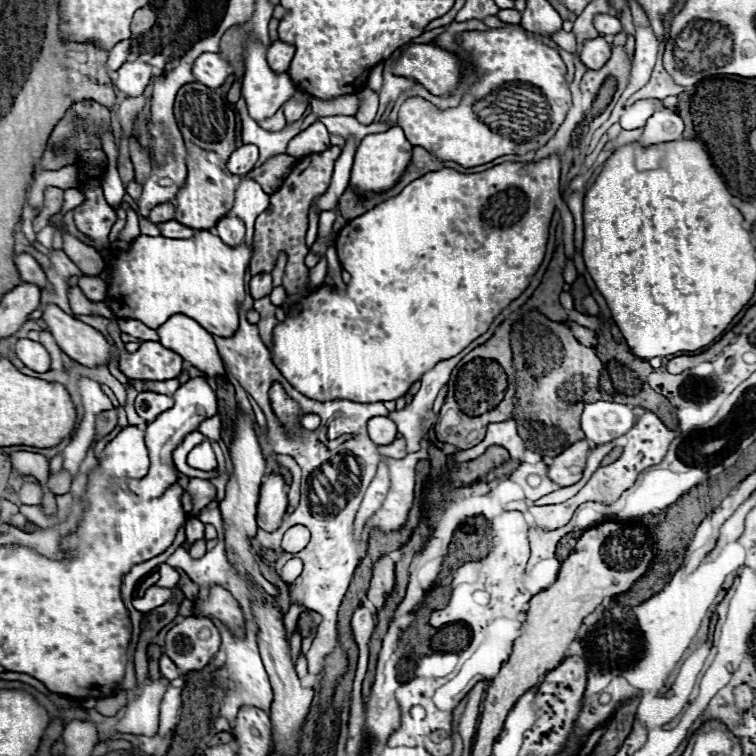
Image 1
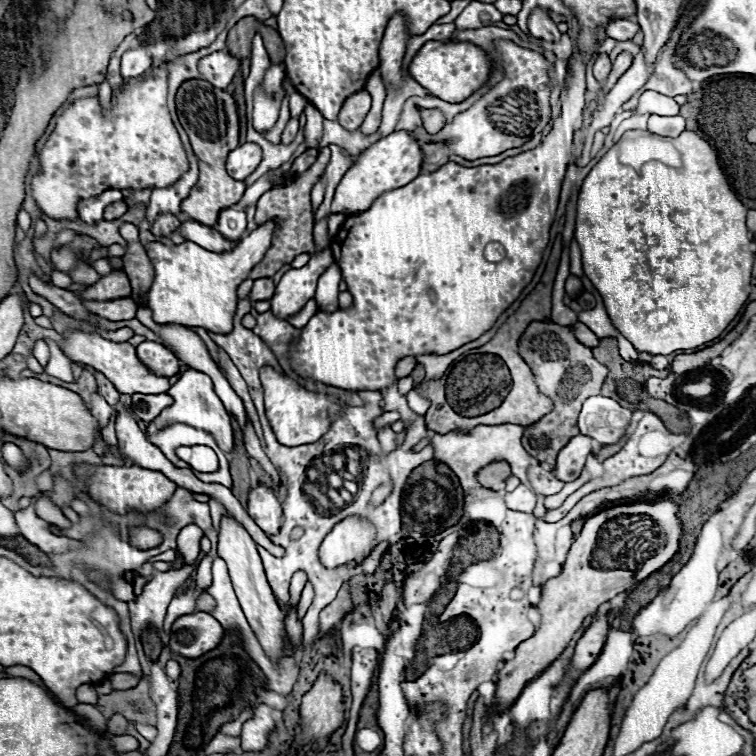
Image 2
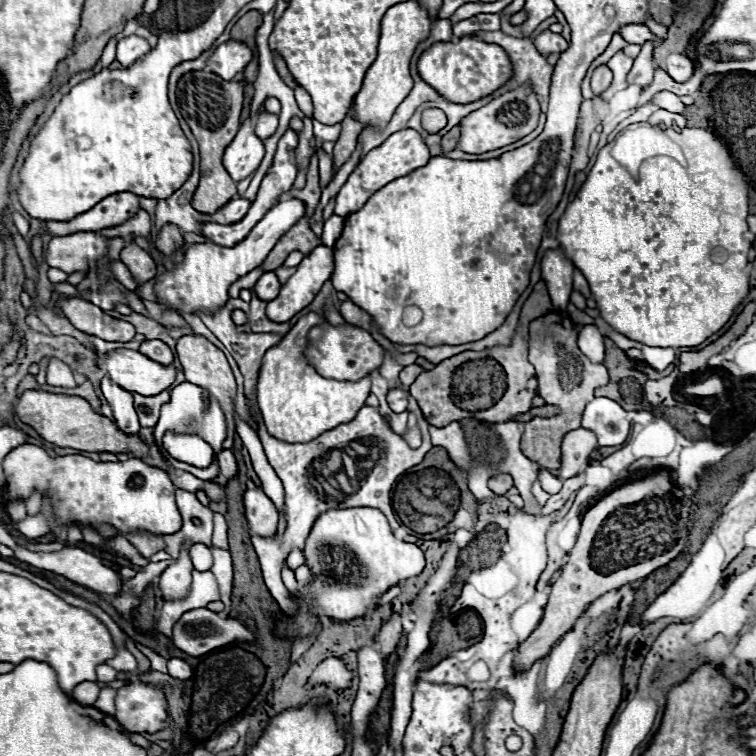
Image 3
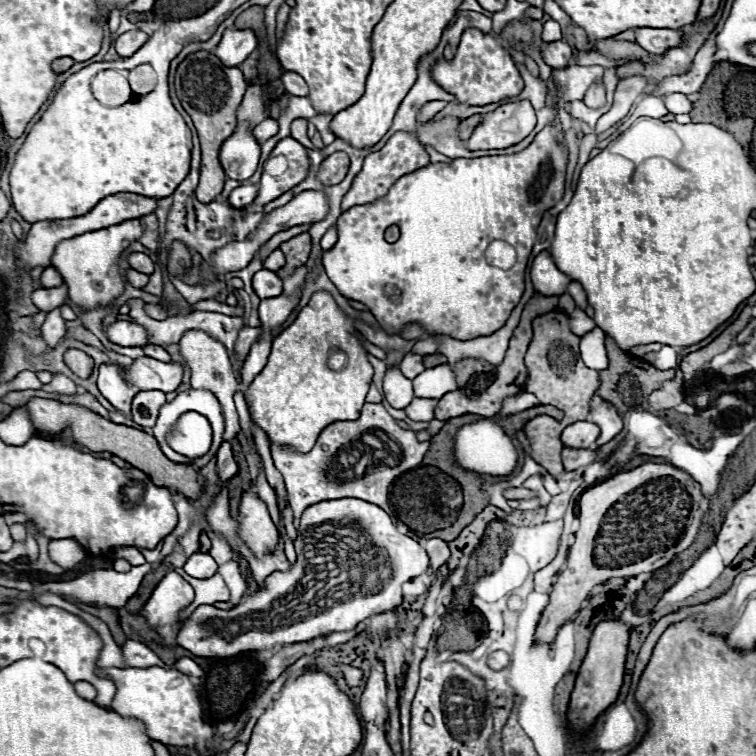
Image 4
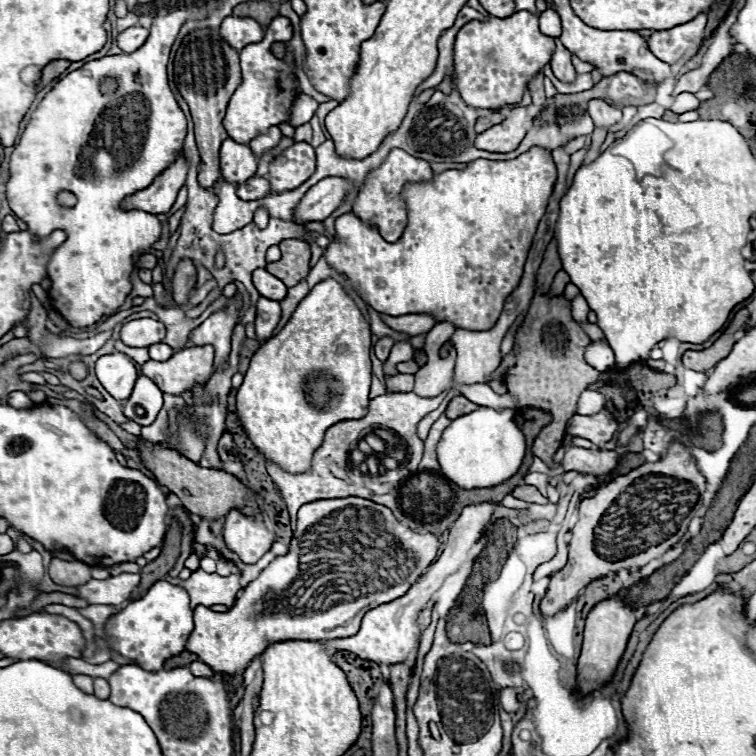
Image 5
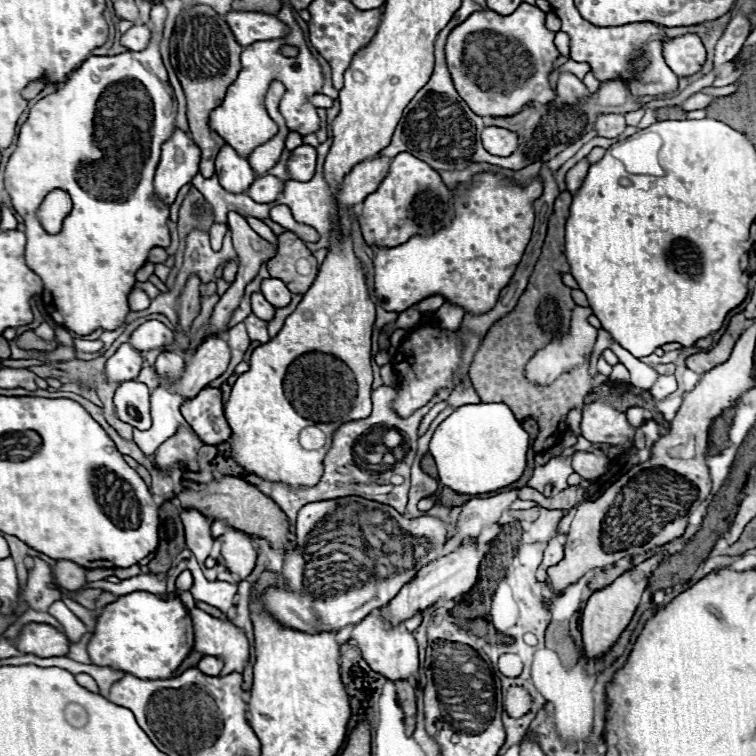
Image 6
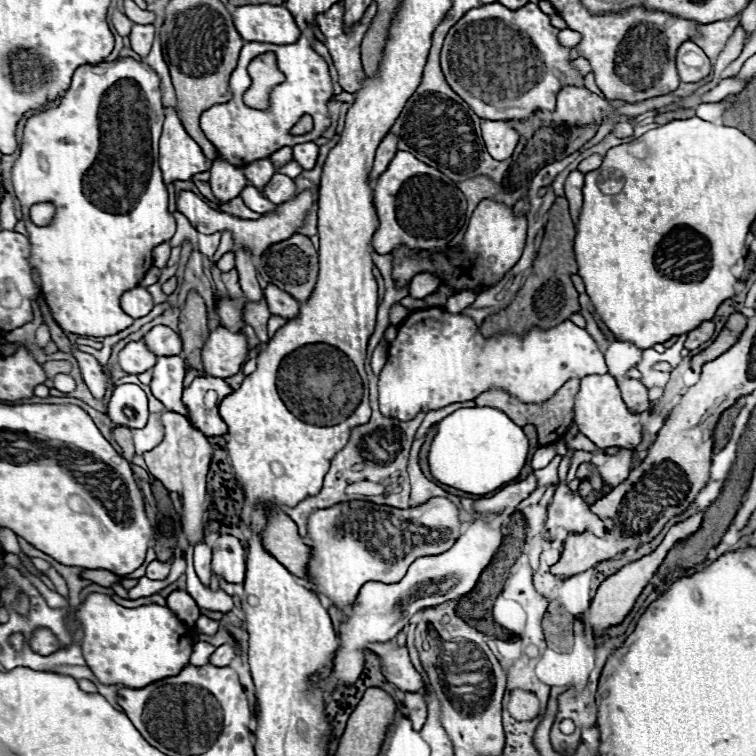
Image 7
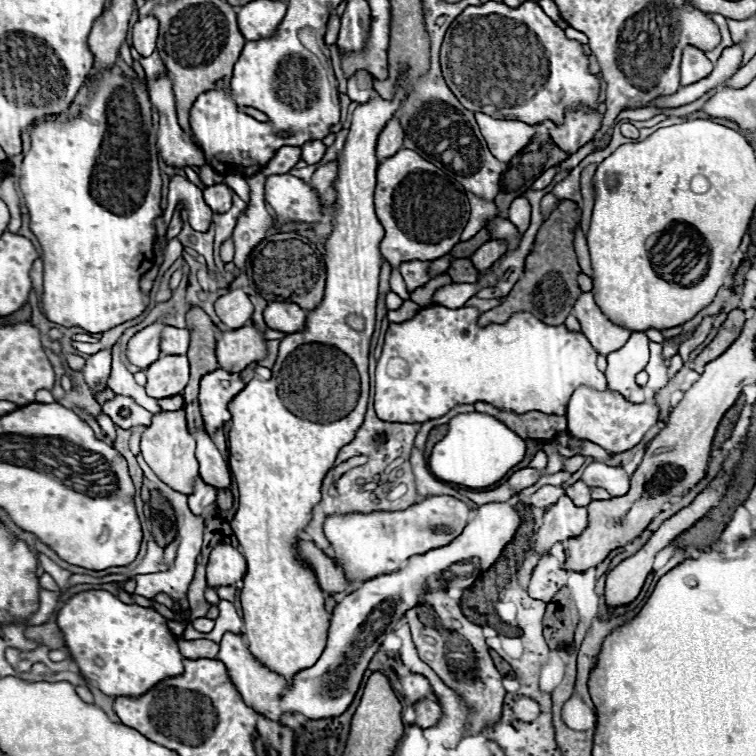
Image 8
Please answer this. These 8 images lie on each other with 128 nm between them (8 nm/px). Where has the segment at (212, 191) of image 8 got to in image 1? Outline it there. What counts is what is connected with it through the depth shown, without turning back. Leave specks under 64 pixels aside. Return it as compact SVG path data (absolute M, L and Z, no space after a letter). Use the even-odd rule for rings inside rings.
M244 144L232 152L228 160L228 170L236 176L244 176L250 170L254 170L256 160L258 160L258 148L254 144Z

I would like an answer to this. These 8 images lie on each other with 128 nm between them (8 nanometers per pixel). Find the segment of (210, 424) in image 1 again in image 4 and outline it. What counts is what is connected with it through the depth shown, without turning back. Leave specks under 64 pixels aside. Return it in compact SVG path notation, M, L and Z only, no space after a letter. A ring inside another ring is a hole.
M190 330L186 332L180 342L180 354L182 354L182 360L184 364L190 368L190 382L194 388L204 388L204 390L210 390L216 394L220 406L222 406L222 414L224 414L224 440L232 440L238 432L240 432L240 426L238 426L238 414L236 414L236 408L234 408L234 392L238 390L238 382L234 378L234 372L232 372L232 362L226 354L226 348L224 344L220 344L218 340L210 338L206 332L200 332L200 330Z

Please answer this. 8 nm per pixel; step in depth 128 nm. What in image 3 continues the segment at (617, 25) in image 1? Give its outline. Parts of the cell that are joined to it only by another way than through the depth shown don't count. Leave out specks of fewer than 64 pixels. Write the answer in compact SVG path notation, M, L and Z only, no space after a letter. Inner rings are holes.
M626 24L618 30L618 34L628 42L628 44L644 44L648 40L654 40L652 32L644 24Z

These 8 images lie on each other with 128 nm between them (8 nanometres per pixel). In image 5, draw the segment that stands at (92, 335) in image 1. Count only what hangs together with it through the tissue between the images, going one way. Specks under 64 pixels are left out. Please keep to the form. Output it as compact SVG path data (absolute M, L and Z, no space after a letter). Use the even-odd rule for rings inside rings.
M194 346L176 352L170 360L148 360L140 374L150 378L164 394L184 394L196 382L204 382L212 374L212 346Z

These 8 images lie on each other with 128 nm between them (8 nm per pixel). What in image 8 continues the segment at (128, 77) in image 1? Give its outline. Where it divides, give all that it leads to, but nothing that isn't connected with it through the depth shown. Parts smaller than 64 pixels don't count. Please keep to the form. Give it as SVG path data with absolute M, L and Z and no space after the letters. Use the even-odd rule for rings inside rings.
M152 16L140 18L132 28L132 46L138 54L150 56L156 48L156 36L158 36L158 20Z

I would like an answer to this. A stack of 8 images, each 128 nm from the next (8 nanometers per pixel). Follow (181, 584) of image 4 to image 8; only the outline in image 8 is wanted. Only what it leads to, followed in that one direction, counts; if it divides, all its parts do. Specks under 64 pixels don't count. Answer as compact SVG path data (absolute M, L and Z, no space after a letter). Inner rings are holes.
M88 590L74 594L58 612L56 622L64 632L66 648L70 650L82 676L94 680L98 688L108 696L140 696L140 692L148 692L152 684L158 684L160 680L168 676L178 676L182 672L184 656L178 650L178 642L168 630L166 618L154 608L124 604L106 590Z

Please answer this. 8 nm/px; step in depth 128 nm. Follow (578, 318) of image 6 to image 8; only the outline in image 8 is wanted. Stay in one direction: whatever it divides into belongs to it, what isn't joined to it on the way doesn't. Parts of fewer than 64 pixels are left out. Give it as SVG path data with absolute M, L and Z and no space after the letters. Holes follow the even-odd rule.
M428 306L428 308L420 308L414 318L400 322L400 324L390 324L388 332L386 332L386 340L384 340L384 348L382 348L382 356L378 360L376 366L376 394L374 394L374 408L376 414L380 416L380 420L388 420L388 422L404 422L404 424L412 424L412 422L426 422L438 416L444 416L448 410L452 410L456 404L474 404L476 400L484 400L490 404L496 404L496 408L512 408L514 412L530 412L532 408L540 410L540 412L566 412L566 404L572 396L572 392L580 386L580 384L588 384L592 388L606 388L606 376L602 370L598 370L596 366L596 356L598 352L592 348L590 340L584 334L574 334L570 332L566 326L548 326L540 320L536 320L534 316L528 316L528 312L516 312L516 316L512 316L508 322L504 324L490 324L486 328L478 326L478 316L480 312L476 308L446 308L446 306Z

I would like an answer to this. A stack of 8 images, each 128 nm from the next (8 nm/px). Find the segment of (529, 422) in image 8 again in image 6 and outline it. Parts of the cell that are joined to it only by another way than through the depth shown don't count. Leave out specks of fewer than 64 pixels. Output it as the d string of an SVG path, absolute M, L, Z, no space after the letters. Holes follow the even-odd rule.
M562 192L556 198L554 214L550 216L550 222L548 222L548 236L542 246L542 254L538 258L540 266L530 276L528 288L524 296L520 298L520 304L488 330L480 350L474 356L472 370L470 370L472 384L478 390L482 402L504 400L504 404L512 408L516 418L528 418L528 416L536 418L540 426L540 434L536 438L536 444L532 446L534 452L550 450L554 444L560 442L566 430L566 414L572 408L582 406L584 396L592 390L590 362L584 362L572 368L570 372L556 378L552 384L544 384L544 386L534 384L524 376L528 360L548 342L552 342L554 338L570 330L570 316L576 304L570 296L570 288L564 286L560 280L560 274L568 272L568 262L564 256L564 224L568 218L570 202L572 202L570 192Z

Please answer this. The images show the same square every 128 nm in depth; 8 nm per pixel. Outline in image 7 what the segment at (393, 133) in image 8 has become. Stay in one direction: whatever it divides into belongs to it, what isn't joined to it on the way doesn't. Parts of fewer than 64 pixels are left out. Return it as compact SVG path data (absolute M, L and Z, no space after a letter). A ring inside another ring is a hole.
M388 134L388 136L380 142L380 146L378 146L378 150L376 150L376 158L374 158L372 170L370 170L370 174L368 174L368 182L374 182L374 180L388 168L392 156L398 152L396 146L398 146L398 140L396 140L394 134Z

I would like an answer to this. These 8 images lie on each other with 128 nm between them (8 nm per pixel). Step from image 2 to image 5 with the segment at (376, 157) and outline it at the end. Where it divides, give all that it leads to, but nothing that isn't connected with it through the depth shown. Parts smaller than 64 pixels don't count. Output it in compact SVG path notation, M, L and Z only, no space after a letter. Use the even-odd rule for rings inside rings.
M394 148L394 150L390 150L386 160L378 168L372 168L366 174L358 196L354 198L354 212L364 222L378 226L380 234L386 242L396 242L406 228L406 210L404 210L404 200L400 198L400 190L404 188L406 182L430 180L432 176L434 176L434 172L426 160L416 158L400 148Z

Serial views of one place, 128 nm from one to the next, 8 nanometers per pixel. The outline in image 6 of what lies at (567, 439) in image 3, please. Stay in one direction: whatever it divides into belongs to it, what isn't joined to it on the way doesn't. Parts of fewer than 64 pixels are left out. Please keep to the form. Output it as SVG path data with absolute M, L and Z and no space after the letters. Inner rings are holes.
M602 396L586 406L580 422L580 434L592 444L616 446L630 440L634 436L634 428L628 424L626 414L614 410L606 402L606 396Z

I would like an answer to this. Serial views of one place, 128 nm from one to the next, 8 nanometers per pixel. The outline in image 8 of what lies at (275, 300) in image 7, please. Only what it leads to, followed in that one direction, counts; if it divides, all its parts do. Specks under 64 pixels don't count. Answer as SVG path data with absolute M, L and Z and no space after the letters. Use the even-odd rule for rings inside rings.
M270 302L264 310L264 320L274 330L300 332L304 328L306 310L294 302Z

